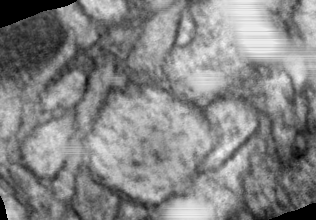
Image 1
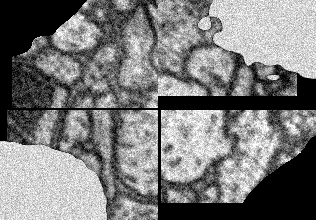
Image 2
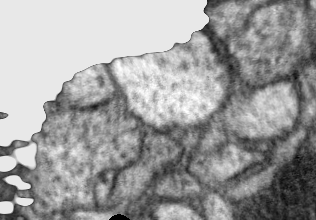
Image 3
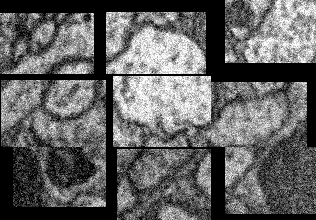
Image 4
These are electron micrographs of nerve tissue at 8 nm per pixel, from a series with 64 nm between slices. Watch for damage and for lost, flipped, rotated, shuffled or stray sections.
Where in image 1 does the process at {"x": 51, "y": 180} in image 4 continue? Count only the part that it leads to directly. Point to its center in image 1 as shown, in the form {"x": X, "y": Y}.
{"x": 224, "y": 58}

